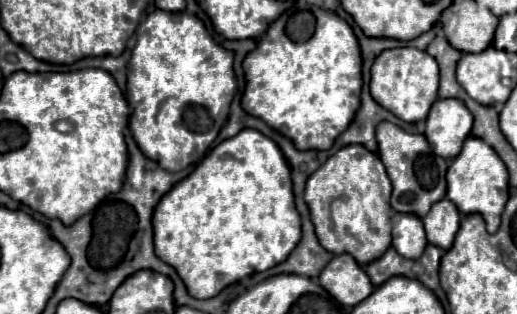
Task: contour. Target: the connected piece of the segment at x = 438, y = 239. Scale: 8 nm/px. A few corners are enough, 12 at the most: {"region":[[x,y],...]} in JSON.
{"region":[[443,198],[423,218],[429,244],[449,250],[461,214]]}

